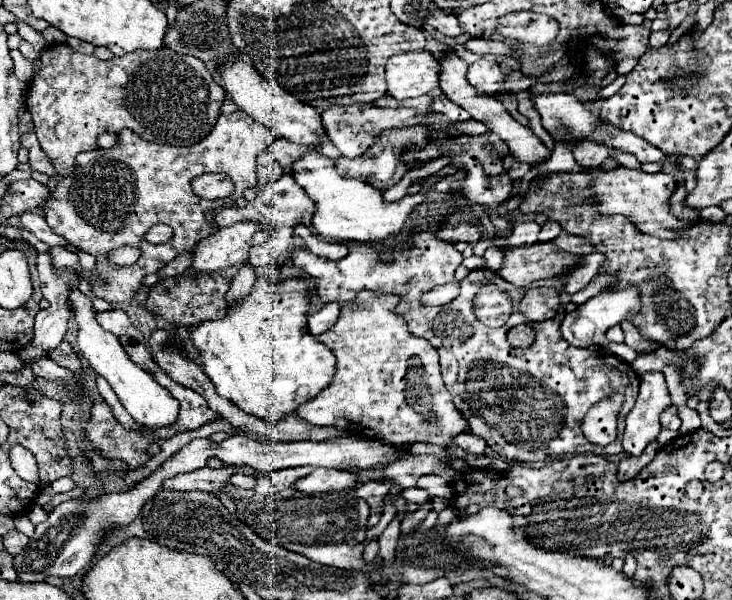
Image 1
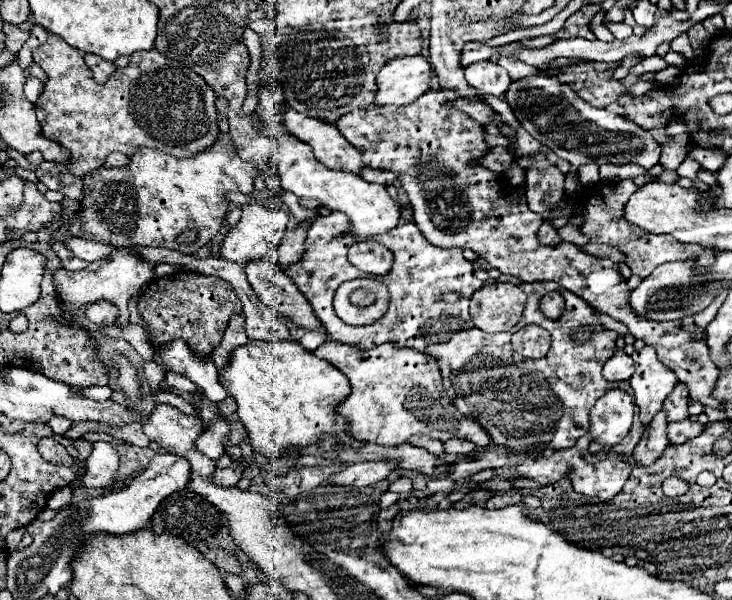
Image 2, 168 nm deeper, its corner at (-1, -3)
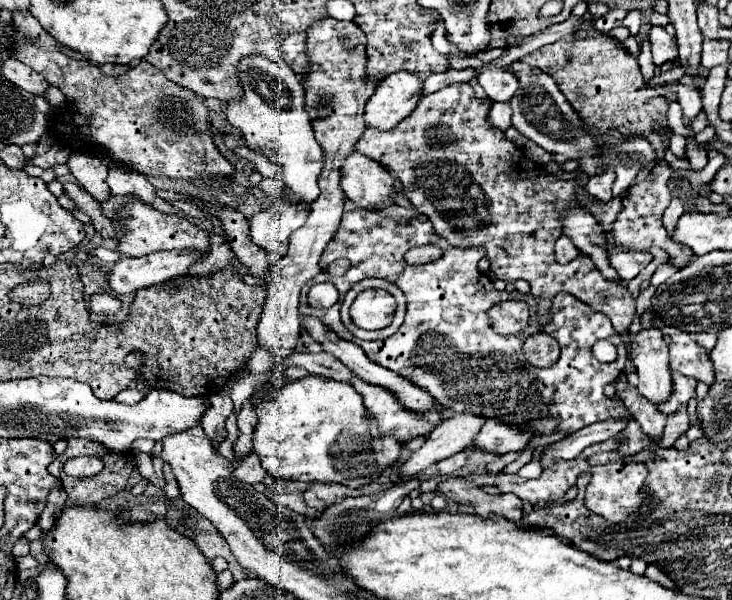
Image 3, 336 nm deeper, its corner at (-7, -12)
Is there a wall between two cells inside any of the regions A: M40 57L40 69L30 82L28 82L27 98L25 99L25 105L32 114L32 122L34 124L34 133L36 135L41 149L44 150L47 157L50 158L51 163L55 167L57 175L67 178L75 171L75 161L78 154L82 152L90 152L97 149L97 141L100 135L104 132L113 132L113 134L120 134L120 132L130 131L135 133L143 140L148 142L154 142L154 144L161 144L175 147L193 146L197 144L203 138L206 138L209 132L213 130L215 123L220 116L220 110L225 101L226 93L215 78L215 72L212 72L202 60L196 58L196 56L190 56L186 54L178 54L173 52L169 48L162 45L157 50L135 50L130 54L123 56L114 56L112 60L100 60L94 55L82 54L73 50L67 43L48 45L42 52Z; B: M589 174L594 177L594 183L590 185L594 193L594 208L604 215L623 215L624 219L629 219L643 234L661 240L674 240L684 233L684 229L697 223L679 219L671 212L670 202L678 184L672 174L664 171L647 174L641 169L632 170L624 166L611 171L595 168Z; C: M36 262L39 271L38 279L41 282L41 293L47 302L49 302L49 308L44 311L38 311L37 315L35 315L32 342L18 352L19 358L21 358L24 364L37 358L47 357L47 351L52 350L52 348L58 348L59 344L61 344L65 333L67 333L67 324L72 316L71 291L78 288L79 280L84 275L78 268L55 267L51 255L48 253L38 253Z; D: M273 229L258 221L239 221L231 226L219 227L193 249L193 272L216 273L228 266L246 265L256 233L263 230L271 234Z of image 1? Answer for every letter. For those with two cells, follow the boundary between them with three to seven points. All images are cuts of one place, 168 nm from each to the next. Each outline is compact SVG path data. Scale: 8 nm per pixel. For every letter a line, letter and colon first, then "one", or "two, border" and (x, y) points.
A: one
B: one
C: one
D: one

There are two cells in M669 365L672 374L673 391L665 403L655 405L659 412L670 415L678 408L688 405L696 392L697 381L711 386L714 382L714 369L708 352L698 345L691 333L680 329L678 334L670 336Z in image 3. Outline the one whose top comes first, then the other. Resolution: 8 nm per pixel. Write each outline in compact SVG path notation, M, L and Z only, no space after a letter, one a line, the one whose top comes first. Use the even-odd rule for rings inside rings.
M680 329L678 334L670 336L667 340L669 343L669 365L671 372L678 372L711 386L714 382L714 369L712 361L710 361L710 355L702 346L698 345L698 342L694 340L691 333L683 332Z
M676 372L672 374L672 381L673 391L670 399L655 405L656 409L664 415L670 415L677 412L681 406L688 405L690 398L693 398L696 392L697 380L691 377Z

